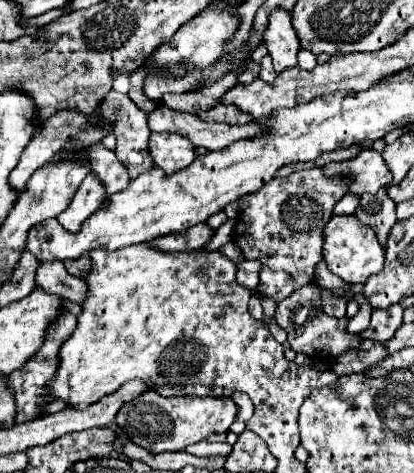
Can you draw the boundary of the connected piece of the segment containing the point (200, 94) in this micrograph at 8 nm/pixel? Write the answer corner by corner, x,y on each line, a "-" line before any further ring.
232,70
224,78
214,80
212,84
200,86
196,90
182,92
182,94
166,94
166,96
162,96
160,104
168,106
172,110
190,112
190,114
198,114
200,110
210,110
212,106
216,106
220,102
224,92
228,92
236,84
236,76
238,76
238,72

